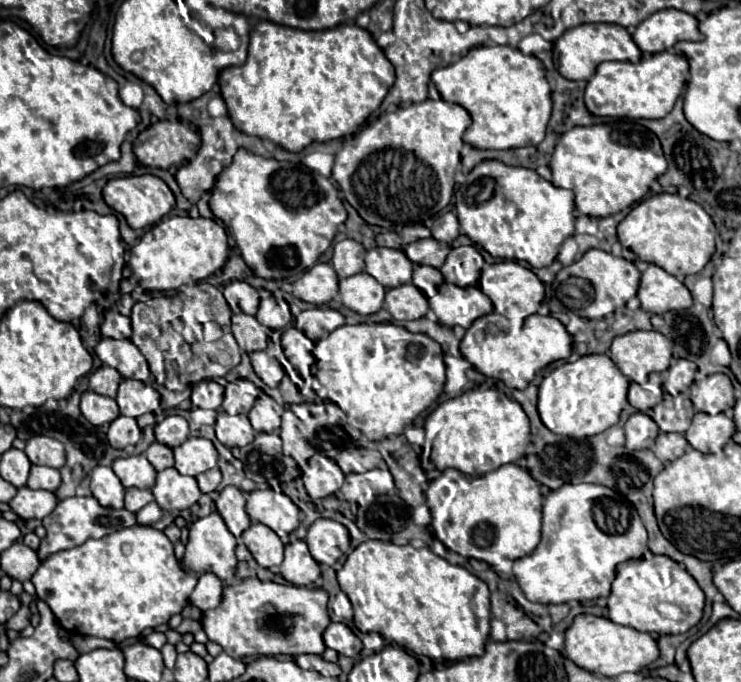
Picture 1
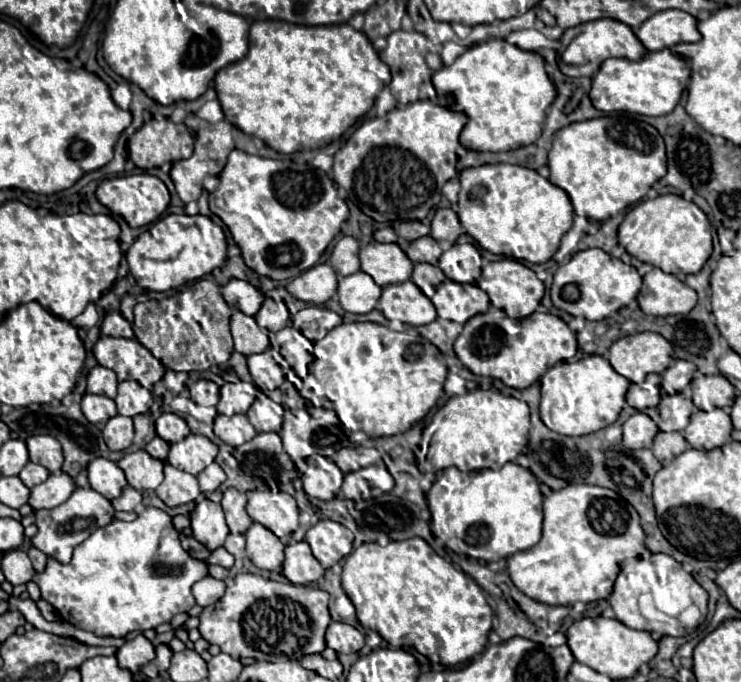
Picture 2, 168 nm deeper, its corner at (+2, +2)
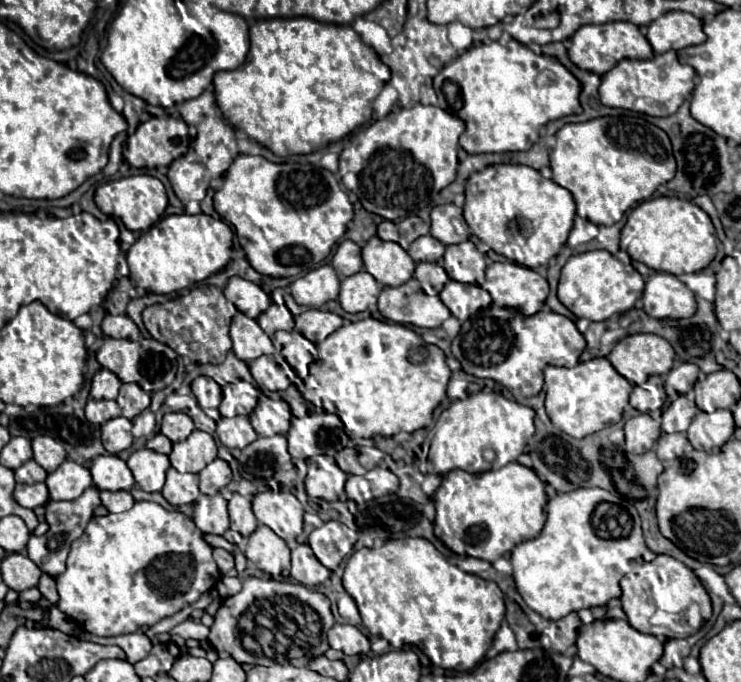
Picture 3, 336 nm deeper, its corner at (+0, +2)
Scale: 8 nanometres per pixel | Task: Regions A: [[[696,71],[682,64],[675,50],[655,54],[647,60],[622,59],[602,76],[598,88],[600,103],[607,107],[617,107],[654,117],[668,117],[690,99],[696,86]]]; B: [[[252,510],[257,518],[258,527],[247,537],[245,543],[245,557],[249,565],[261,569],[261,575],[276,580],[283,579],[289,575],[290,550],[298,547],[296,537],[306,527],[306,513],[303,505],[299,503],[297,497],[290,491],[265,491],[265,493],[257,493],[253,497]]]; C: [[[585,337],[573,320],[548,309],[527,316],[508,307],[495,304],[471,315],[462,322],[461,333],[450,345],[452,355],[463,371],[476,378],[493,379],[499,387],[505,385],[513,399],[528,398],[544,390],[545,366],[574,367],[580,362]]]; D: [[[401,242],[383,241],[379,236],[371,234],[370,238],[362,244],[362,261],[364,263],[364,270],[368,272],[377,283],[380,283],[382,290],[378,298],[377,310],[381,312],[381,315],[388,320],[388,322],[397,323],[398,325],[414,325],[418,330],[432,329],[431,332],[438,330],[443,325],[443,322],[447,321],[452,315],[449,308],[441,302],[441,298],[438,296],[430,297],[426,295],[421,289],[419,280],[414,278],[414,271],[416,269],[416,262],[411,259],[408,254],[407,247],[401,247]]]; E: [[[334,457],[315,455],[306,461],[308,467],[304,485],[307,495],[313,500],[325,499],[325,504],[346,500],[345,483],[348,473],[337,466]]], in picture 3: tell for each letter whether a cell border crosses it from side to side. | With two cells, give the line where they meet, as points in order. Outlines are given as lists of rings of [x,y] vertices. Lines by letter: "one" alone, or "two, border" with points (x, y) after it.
A: one
B: two, border (258, 524), (262, 523), (268, 526), (290, 549)
C: one
D: two, border (413, 278), (408, 278), (396, 286), (382, 286)
E: one

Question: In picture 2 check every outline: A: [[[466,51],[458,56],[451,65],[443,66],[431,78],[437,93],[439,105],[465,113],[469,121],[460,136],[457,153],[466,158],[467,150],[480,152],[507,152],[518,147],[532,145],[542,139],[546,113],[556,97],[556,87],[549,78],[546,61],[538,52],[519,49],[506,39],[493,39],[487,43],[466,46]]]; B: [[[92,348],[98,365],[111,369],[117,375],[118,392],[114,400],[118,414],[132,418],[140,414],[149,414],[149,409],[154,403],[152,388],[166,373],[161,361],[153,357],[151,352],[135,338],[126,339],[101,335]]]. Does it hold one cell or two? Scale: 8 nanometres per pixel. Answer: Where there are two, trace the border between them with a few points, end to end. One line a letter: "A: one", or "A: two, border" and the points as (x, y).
A: one
B: two, border (118, 382), (120, 380), (132, 379), (151, 390)

